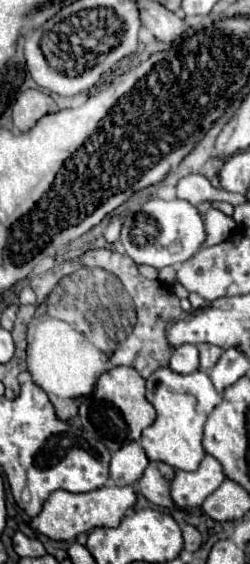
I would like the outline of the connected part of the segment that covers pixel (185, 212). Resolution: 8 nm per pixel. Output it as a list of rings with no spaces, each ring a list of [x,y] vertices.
[[[149,199],[141,205],[141,209],[129,217],[125,217],[121,229],[121,243],[127,255],[141,265],[151,265],[155,269],[163,269],[175,263],[183,263],[191,259],[205,241],[205,227],[199,211],[183,201],[163,201],[163,199]]]

